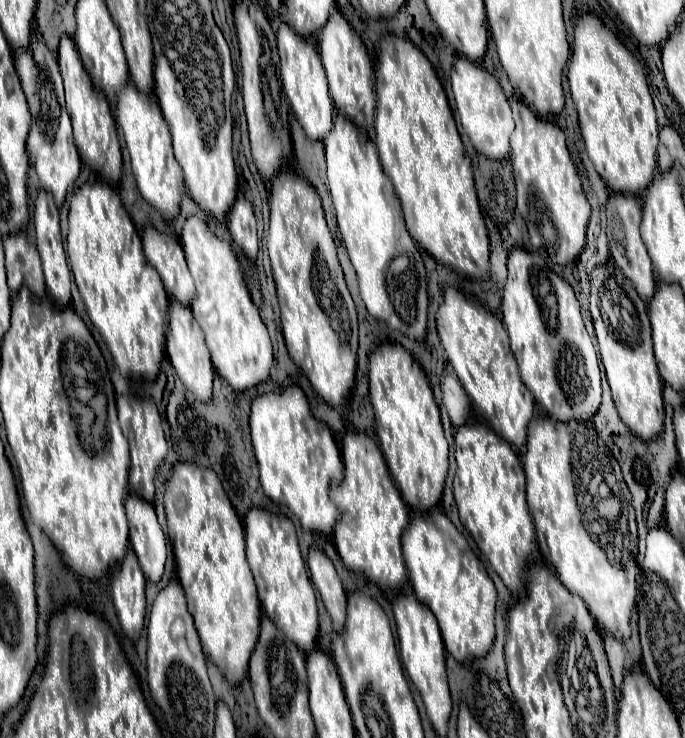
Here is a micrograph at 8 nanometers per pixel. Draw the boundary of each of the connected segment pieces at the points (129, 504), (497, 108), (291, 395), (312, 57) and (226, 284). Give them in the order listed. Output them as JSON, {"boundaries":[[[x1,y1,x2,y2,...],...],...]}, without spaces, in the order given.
{"boundaries":[[[126,496,126,514,130,522,130,542,140,560,142,572,150,582,158,582,166,562,166,538,156,520,154,506,140,496]],[[462,56,454,60,450,80,452,80,452,90,454,90,462,128,466,136,472,140,474,148,492,160,504,160,510,152,510,134,514,128,514,120,512,120,510,104,498,80,484,66]],[[288,386,282,394,260,394,252,400,250,430,254,454,260,468,260,482,270,500,286,504,306,530,330,534,340,514,328,498,330,480,340,480,342,458,330,428,318,422,300,386]],[[280,24,278,28,278,52,280,52,280,74,284,92,292,104,292,110,302,124,304,132,312,140,324,140,326,134,332,130,332,116,334,116,334,104,330,100,328,84,326,84,326,72,322,66,322,60,314,48,314,44,306,42,302,36,296,36,288,24]],[[198,216,186,218,180,240,188,268,196,282,196,296,190,308,206,334,206,346,210,350,214,368,236,392,248,390,268,380,274,362,270,336,258,316,258,308,252,302,244,270,232,244,218,238]]]}

